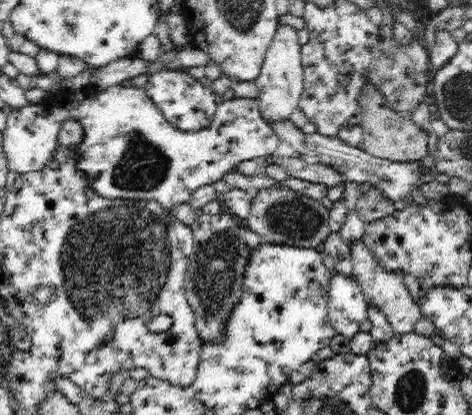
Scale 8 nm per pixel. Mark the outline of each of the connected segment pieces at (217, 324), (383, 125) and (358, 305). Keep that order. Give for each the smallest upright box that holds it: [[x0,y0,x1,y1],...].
[[184,211,265,344],[360,86,428,162],[327,273,368,339]]

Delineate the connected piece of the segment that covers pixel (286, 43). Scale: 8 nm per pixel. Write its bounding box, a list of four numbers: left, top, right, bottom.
[256,26,304,122]

